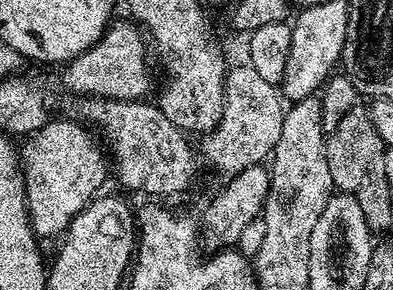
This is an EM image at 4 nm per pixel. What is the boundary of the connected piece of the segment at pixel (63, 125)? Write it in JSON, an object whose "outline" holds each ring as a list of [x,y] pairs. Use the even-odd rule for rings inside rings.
{"outline":[[[52,119],[47,122],[45,127],[30,134],[24,140],[27,142],[21,145],[23,180],[27,182],[27,207],[31,210],[31,226],[35,228],[35,235],[40,239],[55,236],[58,238],[66,233],[67,228],[71,226],[71,220],[86,205],[96,200],[97,194],[100,192],[98,189],[107,181],[107,173],[109,177],[109,157],[104,146],[96,140],[92,130],[86,124],[75,121]]]}

